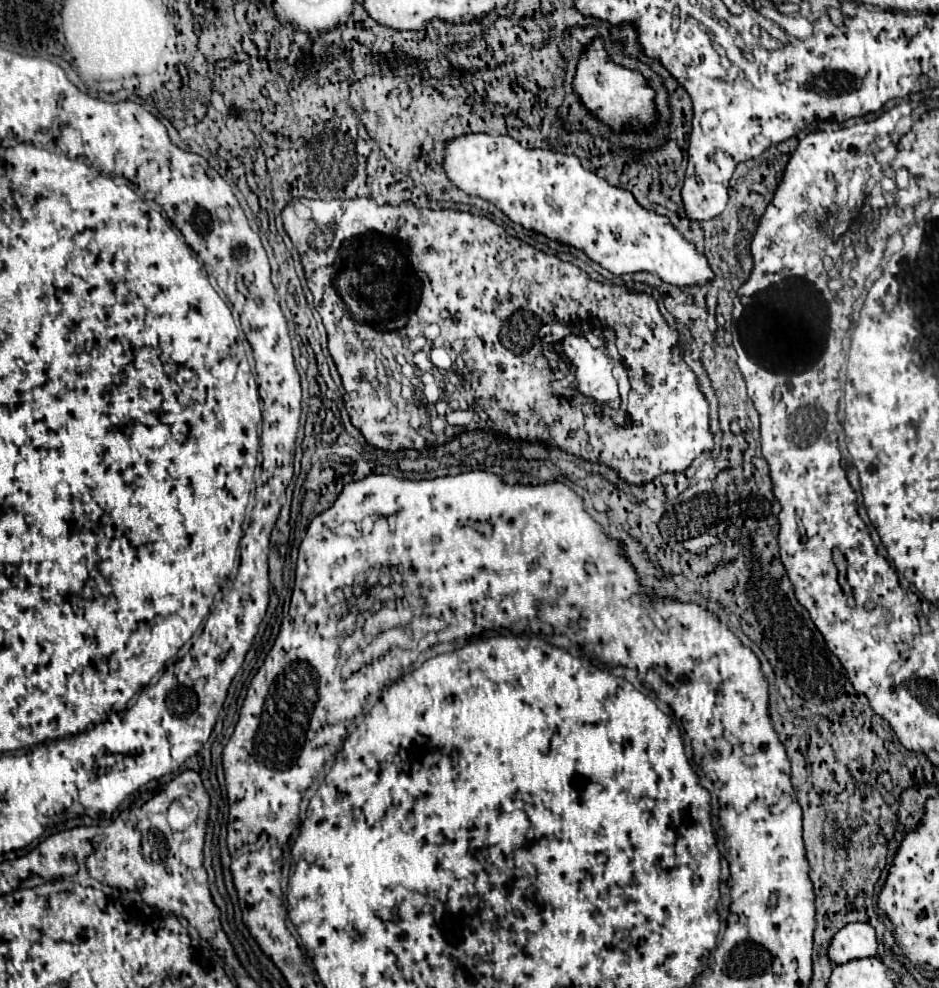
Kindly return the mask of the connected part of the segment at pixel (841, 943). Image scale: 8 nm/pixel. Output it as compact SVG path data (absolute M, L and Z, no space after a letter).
M849 923L831 941L829 959L833 963L847 963L851 959L877 955L877 933L869 923Z

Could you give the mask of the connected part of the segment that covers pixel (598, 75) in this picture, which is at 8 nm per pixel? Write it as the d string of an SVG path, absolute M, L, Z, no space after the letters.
M595 39L593 45L583 53L577 75L575 75L575 91L579 93L583 105L593 111L599 119L609 123L615 131L621 131L623 125L631 127L645 127L655 121L655 109L653 109L653 89L645 83L645 79L637 71L623 69L607 59L603 41Z

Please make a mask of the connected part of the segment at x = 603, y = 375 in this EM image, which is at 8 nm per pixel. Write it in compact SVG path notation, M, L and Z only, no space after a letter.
M565 337L559 345L555 345L555 351L559 353L561 359L569 361L575 367L575 381L579 385L579 393L585 397L595 397L601 403L615 403L615 389L617 389L617 379L613 377L613 369L617 361L607 355L605 349L593 349L585 337Z

